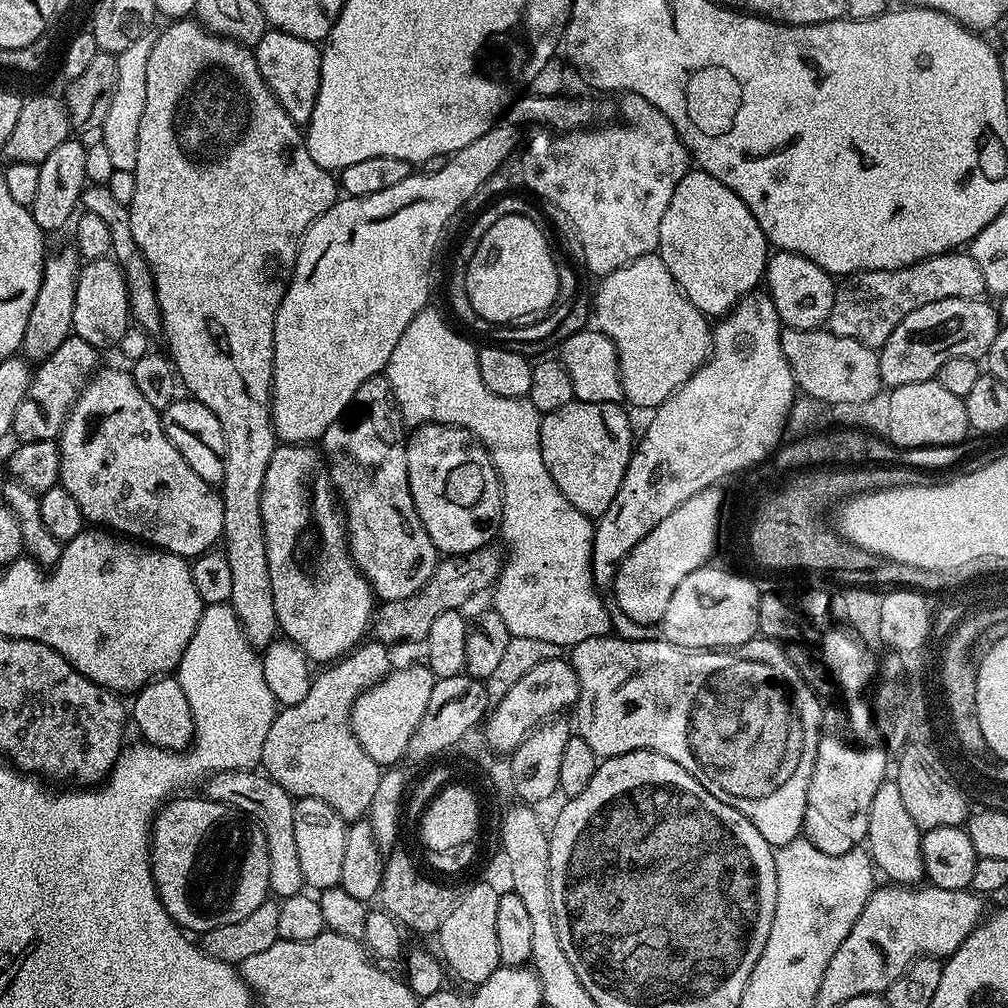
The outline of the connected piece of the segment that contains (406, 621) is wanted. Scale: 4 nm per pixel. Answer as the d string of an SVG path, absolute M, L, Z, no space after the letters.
M485 546L467 552L464 556L450 556L437 563L434 574L422 591L416 592L405 600L386 600L375 609L370 632L379 643L395 646L395 644L416 644L427 641L430 622L438 618L446 610L460 610L467 600L475 598L495 585L502 567L502 552L499 547Z

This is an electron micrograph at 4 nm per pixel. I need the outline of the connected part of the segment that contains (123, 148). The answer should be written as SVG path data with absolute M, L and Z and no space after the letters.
M139 36L126 50L115 53L118 66L118 82L114 86L114 98L110 102L102 129L102 142L110 153L110 163L118 170L135 173L138 162L138 125L142 122L142 110L146 107L146 65L150 63L153 37Z

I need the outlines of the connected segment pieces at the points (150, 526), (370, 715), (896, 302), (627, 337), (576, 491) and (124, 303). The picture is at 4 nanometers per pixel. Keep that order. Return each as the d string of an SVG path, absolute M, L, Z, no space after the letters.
M103 368L92 373L92 379L81 390L60 431L59 487L70 490L89 525L135 538L145 545L185 558L195 558L215 549L224 535L219 491L202 482L202 478L186 466L186 458L182 458L170 438L166 438L160 412L150 406L138 386L134 386L131 371Z
M427 663L412 664L409 668L393 667L386 678L370 686L354 702L352 729L366 754L381 766L396 766L405 759L411 736L418 728L430 701L430 692L437 682Z
M964 250L943 252L898 270L853 272L839 281L826 328L842 338L854 338L867 348L879 350L894 328L920 306L946 298L980 298L985 292L981 267Z
M649 254L622 266L618 270L611 272L609 276L603 277L599 281L600 289L594 297L594 324L599 331L605 332L606 335L614 342L616 353L618 354L618 366L620 367L620 377L622 378L622 390L624 391L624 400L632 403L636 408L648 408L655 410L670 394L674 394L687 382L693 374L706 363L712 350L712 328L710 327L709 317L703 312L699 312L684 296L684 291L674 282L670 270L666 270L666 262L662 262L659 254Z
M576 400L562 406L562 410L543 413L540 422L542 462L554 478L554 486L562 490L570 506L590 518L598 518L614 502L634 451L632 424L620 407L619 403Z
M111 258L81 263L74 286L74 335L98 350L105 350L114 347L127 334L128 324L128 283L119 264Z

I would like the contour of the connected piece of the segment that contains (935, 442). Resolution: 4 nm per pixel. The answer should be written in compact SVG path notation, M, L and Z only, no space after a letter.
M939 379L902 385L888 392L887 439L898 448L929 448L943 444L962 444L969 439L970 429L964 397L950 394Z

